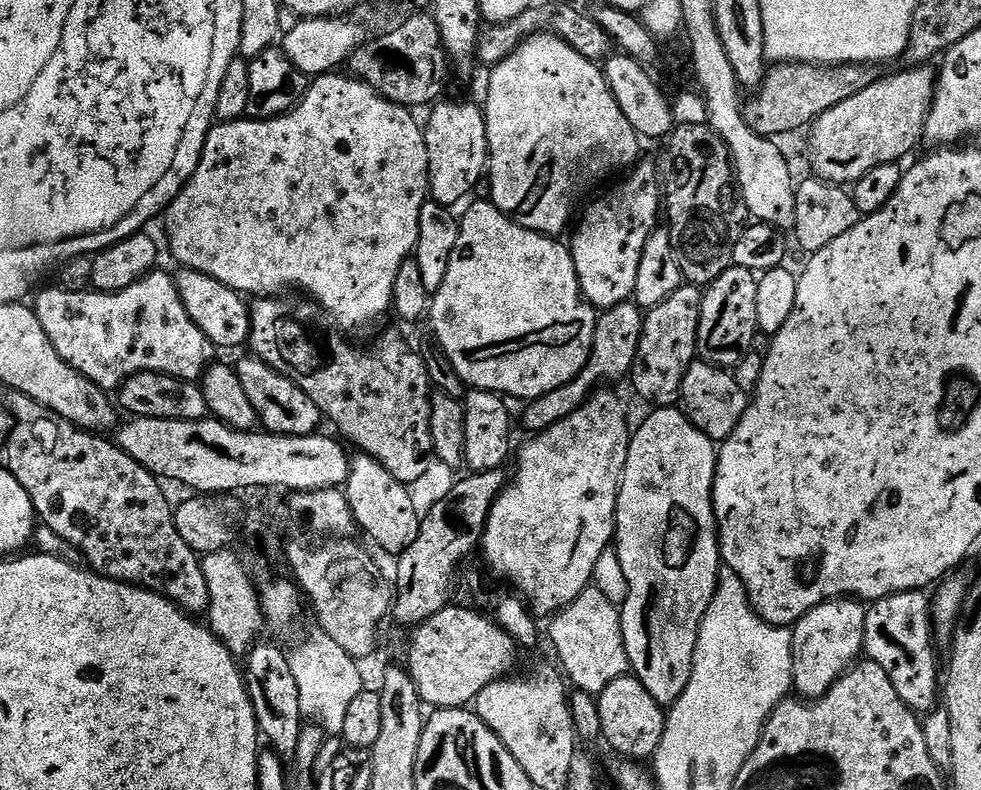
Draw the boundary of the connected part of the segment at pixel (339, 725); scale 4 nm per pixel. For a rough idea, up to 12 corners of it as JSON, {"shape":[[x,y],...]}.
{"shape":[[323,634],[288,652],[302,714],[343,733],[366,684]]}

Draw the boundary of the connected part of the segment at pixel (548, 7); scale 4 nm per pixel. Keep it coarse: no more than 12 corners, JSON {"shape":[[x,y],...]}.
{"shape":[[527,8],[485,27],[479,63],[501,64],[537,32],[556,33],[587,60],[607,61],[613,40],[591,11]]}

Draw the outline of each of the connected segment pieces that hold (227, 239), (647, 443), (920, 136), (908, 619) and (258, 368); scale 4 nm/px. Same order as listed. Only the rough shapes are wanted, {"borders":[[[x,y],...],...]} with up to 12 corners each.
{"borders":[[[315,77],[214,123],[167,205],[180,266],[341,329],[390,312],[425,129]],[[676,406],[631,433],[614,551],[629,666],[688,688],[720,583],[718,448]],[[908,66],[810,128],[819,179],[851,186],[925,139],[938,72]],[[927,591],[865,611],[864,652],[917,714],[942,692]],[[251,354],[234,367],[259,423],[311,436],[320,407]]]}

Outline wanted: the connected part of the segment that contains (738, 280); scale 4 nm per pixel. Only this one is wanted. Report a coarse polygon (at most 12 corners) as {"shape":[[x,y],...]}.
{"shape":[[727,268],[707,285],[699,359],[725,370],[758,337],[758,276]]}

